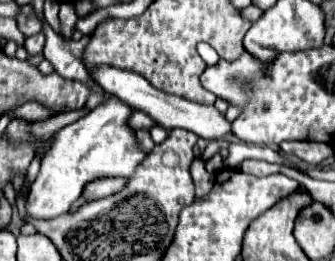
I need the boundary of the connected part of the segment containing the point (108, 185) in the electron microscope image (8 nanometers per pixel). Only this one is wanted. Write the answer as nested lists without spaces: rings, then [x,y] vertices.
[[[98,180],[96,184],[88,184],[88,188],[84,192],[92,192],[92,196],[88,196],[88,200],[98,200],[112,192],[118,192],[118,188],[124,188],[124,184],[126,184],[126,180]]]

